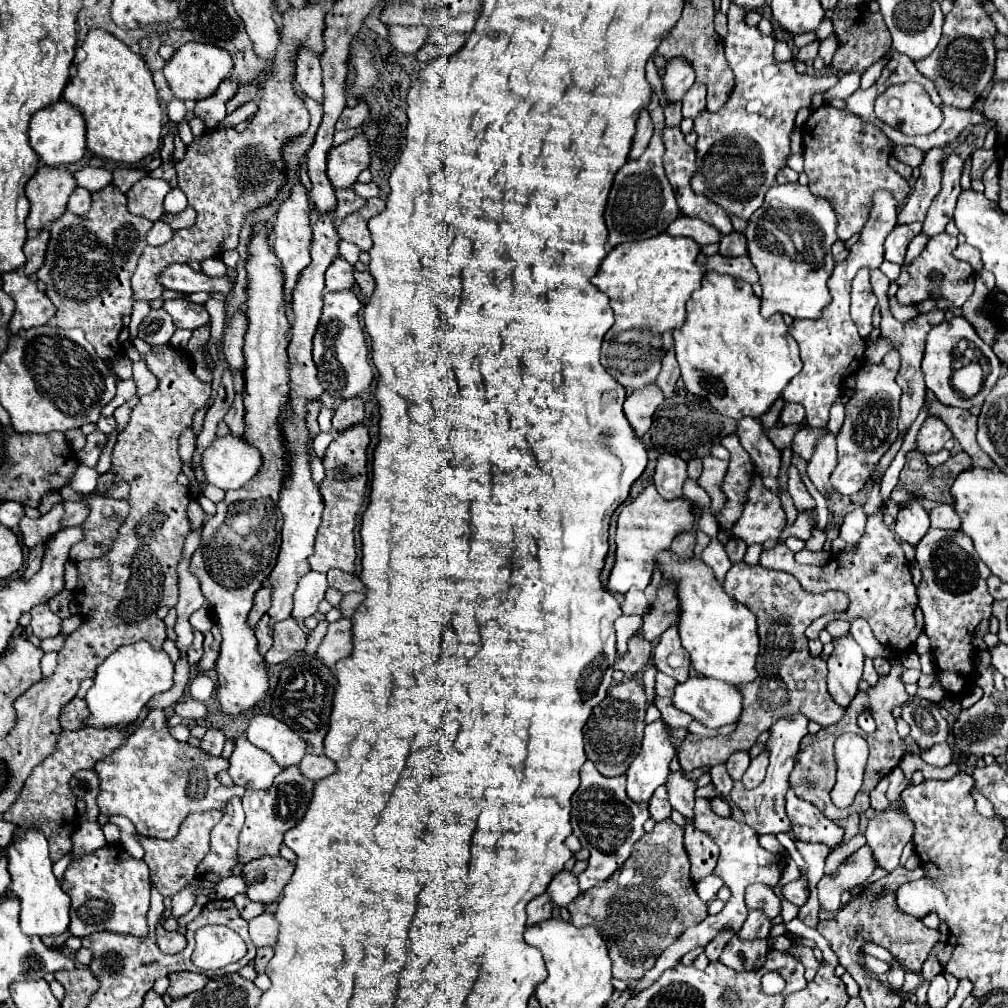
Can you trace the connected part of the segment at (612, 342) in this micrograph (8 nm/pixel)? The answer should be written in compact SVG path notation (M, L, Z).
M665 232L659 236L647 238L647 240L615 246L607 254L607 258L601 262L597 274L591 278L591 282L609 296L611 308L615 312L615 324L605 334L605 340L603 340L601 364L621 386L641 390L641 386L651 386L657 380L657 376L661 372L661 360L663 360L665 352L669 352L669 348L673 348L671 332L673 332L673 328L677 328L685 322L685 302L691 296L691 292L701 288L703 272L695 264L697 252L699 252L699 246L691 238L671 238Z

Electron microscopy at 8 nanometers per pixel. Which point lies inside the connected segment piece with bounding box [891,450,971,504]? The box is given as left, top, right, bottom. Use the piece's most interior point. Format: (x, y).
(917, 477)

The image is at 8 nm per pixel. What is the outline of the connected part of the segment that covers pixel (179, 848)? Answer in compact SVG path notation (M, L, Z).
M219 810L189 814L183 820L179 834L173 840L159 840L159 838L147 838L147 836L137 834L137 840L145 850L145 862L153 874L153 882L157 884L157 888L163 896L173 896L173 894L181 892L185 886L189 886L191 880L195 880L199 862L209 854L211 830L217 826L219 820L221 820Z

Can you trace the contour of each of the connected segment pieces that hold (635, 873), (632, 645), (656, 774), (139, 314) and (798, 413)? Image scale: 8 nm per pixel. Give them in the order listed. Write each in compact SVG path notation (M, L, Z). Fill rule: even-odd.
M665 818L655 824L653 832L647 832L637 844L633 854L627 858L625 866L621 870L615 870L609 880L601 882L593 890L581 892L567 908L571 914L571 922L575 926L597 926L599 932L613 944L615 938L619 938L621 946L609 948L609 956L613 962L613 976L617 980L633 982L645 974L645 970L653 968L653 962L657 960L657 954L665 950L665 946L671 946L689 926L695 926L697 922L705 920L707 916L707 904L697 896L695 884L691 880L691 862L689 854L683 846L683 828L675 824L671 818ZM633 934L633 948L625 946L627 938Z
M637 634L629 640L629 652L625 658L617 658L615 668L623 670L629 678L635 676L637 672L641 672L645 668L645 664L651 658L651 644L637 638Z
M655 720L645 726L645 738L641 752L627 768L627 794L635 802L647 802L655 788L661 786L669 774L669 762L677 756L677 750L669 738L669 730L663 720Z
M137 302L137 304L133 304L131 324L129 324L129 330L131 330L131 342L137 338L137 330L139 330L139 324L141 324L141 320L145 320L145 316L149 314L149 310L151 310L149 302Z
M787 402L787 404L783 406L783 410L781 410L779 420L781 420L783 424L799 424L799 422L805 420L805 410L803 410L803 406L797 404L797 402Z

